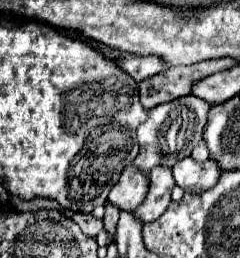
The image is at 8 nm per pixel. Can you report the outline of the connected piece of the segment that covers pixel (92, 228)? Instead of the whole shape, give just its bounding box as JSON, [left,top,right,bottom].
[62,209,104,237]

